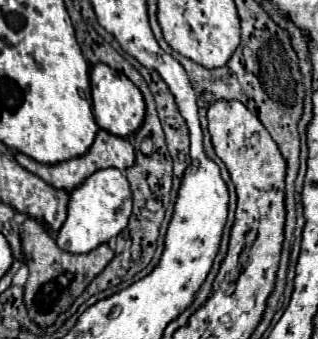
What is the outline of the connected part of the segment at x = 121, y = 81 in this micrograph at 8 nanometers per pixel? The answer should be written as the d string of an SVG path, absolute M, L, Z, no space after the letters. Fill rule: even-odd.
M97 64L91 68L91 98L93 98L93 116L101 130L107 130L113 136L127 138L137 132L145 120L145 100L139 88L121 72L107 68L107 64Z

